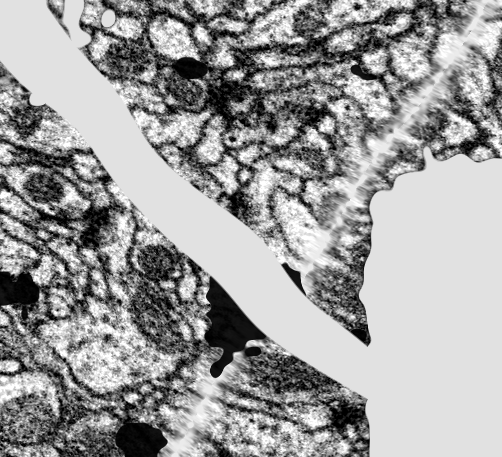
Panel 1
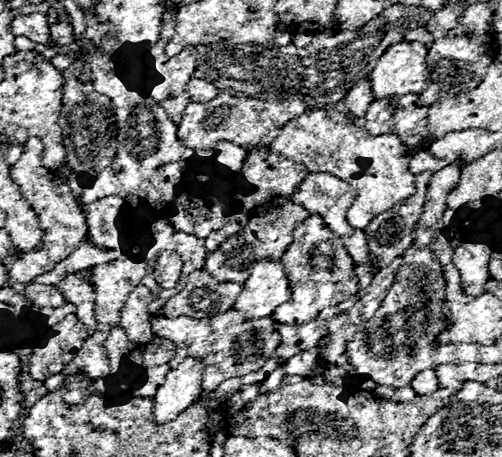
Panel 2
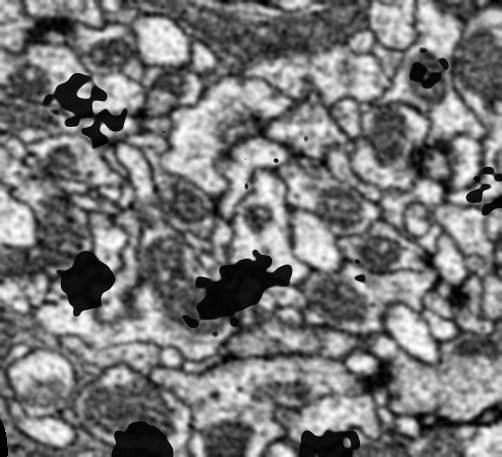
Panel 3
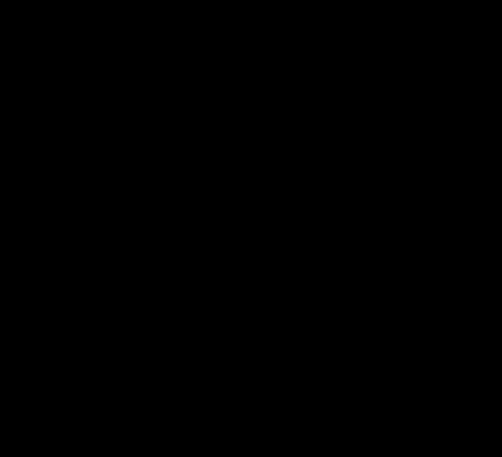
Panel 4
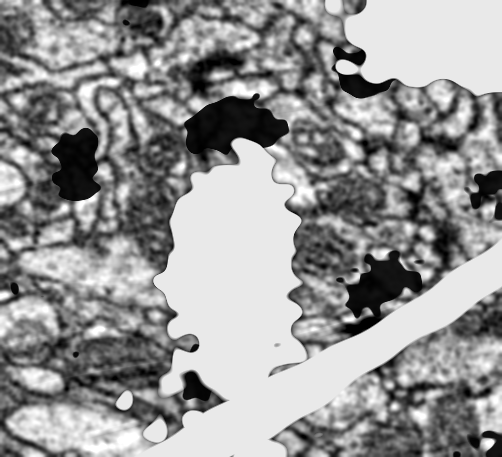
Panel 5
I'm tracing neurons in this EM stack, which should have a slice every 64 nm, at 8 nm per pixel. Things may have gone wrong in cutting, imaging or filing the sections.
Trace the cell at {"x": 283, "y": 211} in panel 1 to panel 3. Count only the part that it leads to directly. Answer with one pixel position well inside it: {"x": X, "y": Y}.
{"x": 313, "y": 243}

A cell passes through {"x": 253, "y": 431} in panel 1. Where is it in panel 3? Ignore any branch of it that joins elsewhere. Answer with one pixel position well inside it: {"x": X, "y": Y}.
{"x": 324, "y": 423}

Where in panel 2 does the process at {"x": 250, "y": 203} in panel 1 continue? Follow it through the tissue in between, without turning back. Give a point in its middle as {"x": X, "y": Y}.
{"x": 320, "y": 273}

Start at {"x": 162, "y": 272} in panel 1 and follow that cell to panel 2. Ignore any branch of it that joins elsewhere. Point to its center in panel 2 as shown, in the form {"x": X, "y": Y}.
{"x": 387, "y": 237}

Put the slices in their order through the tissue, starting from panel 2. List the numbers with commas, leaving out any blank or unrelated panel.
2, 3, 5, 1

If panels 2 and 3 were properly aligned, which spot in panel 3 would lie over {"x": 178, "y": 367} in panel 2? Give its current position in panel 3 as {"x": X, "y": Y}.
{"x": 415, "y": 316}

